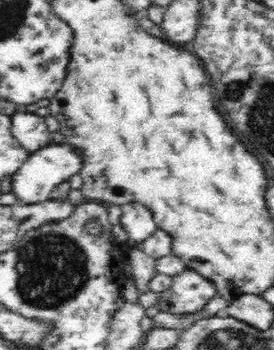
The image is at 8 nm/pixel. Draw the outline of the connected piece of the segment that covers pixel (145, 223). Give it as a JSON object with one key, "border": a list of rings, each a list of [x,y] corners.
{"border":[[[128,202],[128,204],[121,205],[121,210],[122,215],[119,224],[137,245],[156,230],[153,212],[142,203]]]}

